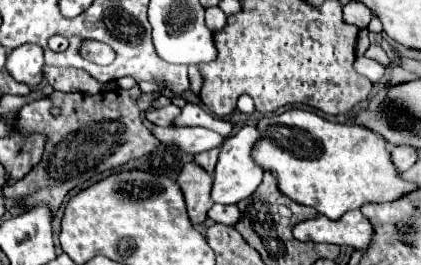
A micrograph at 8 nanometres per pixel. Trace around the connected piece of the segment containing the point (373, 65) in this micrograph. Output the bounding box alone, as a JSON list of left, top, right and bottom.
[355,57,387,83]

